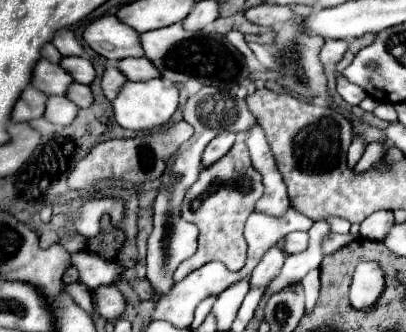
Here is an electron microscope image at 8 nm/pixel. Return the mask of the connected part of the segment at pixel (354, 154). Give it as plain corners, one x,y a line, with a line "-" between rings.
353,138
352,140
347,152
347,165
354,168
365,151
365,144
363,144
365,140
359,140
359,138

